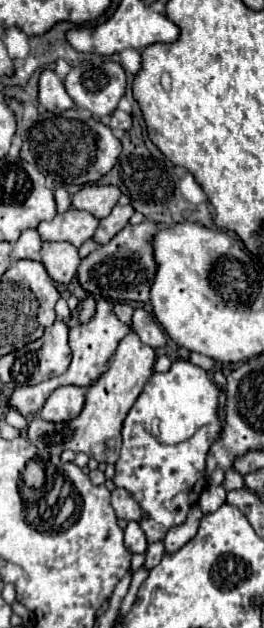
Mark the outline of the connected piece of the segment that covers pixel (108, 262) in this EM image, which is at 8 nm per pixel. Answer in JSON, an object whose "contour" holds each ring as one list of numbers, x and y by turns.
{"contour":[[142,222,138,226,128,224,122,232,118,232,108,244,100,250,92,252,88,258,82,260,78,268,78,278,82,288,86,288,94,296,108,298,112,302,134,300,134,302,148,302,150,300,150,286,154,282,154,274,158,264,154,262,154,234,158,232,158,224]]}

